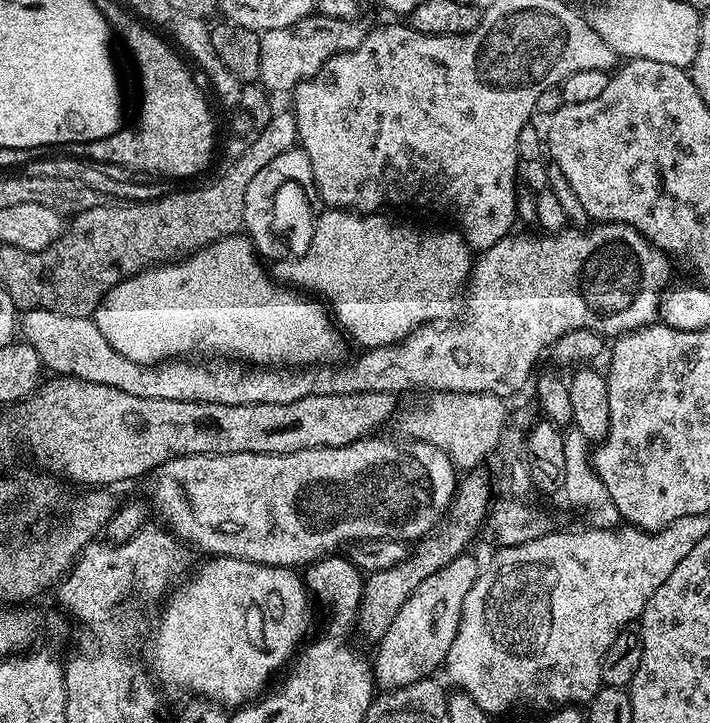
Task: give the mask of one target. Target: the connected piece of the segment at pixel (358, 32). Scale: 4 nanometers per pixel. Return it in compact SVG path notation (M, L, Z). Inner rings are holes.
M313 14L298 21L294 26L270 30L260 37L260 79L269 93L291 93L302 83L319 72L330 58L343 52L352 52L362 43L366 35L352 20L339 20Z

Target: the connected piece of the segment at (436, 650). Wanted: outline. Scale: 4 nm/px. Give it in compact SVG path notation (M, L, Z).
M471 554L459 556L454 558L454 562L442 566L438 574L430 574L430 578L426 578L426 582L422 582L422 586L418 586L418 590L414 590L414 594L410 594L406 602L402 602L402 610L398 610L394 622L390 622L390 630L386 630L384 637L378 641L377 648L380 649L376 652L376 660L374 659L374 680L379 687L381 684L381 689L405 688L419 680L429 679L435 673L432 671L447 661L454 634L458 634L466 594L470 594L470 586L474 586L481 571L481 565L476 565L476 560Z

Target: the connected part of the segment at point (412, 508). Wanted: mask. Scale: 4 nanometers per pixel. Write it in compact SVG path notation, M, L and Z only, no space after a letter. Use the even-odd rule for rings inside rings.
M376 434L341 448L315 448L314 450L298 450L290 454L226 454L225 456L177 456L175 460L167 460L155 473L156 481L152 484L151 507L160 511L165 525L179 536L185 545L196 543L202 551L212 556L233 556L249 560L255 564L269 564L275 568L295 569L296 564L307 566L324 559L325 556L340 550L340 547L351 546L358 540L403 540L415 542L429 535L436 525L444 519L453 507L458 483L458 469L446 452L438 450L421 440L400 438L383 440L383 435Z

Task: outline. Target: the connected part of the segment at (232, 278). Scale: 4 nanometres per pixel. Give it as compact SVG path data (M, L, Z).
M237 234L217 240L199 252L175 262L145 268L137 276L122 281L107 292L94 313L98 330L126 358L138 364L159 364L169 358L188 358L192 352L205 352L208 358L243 360L257 366L284 365L297 370L317 362L336 362L345 341L329 309L319 299L281 286L264 273L258 257L252 253L253 241Z

